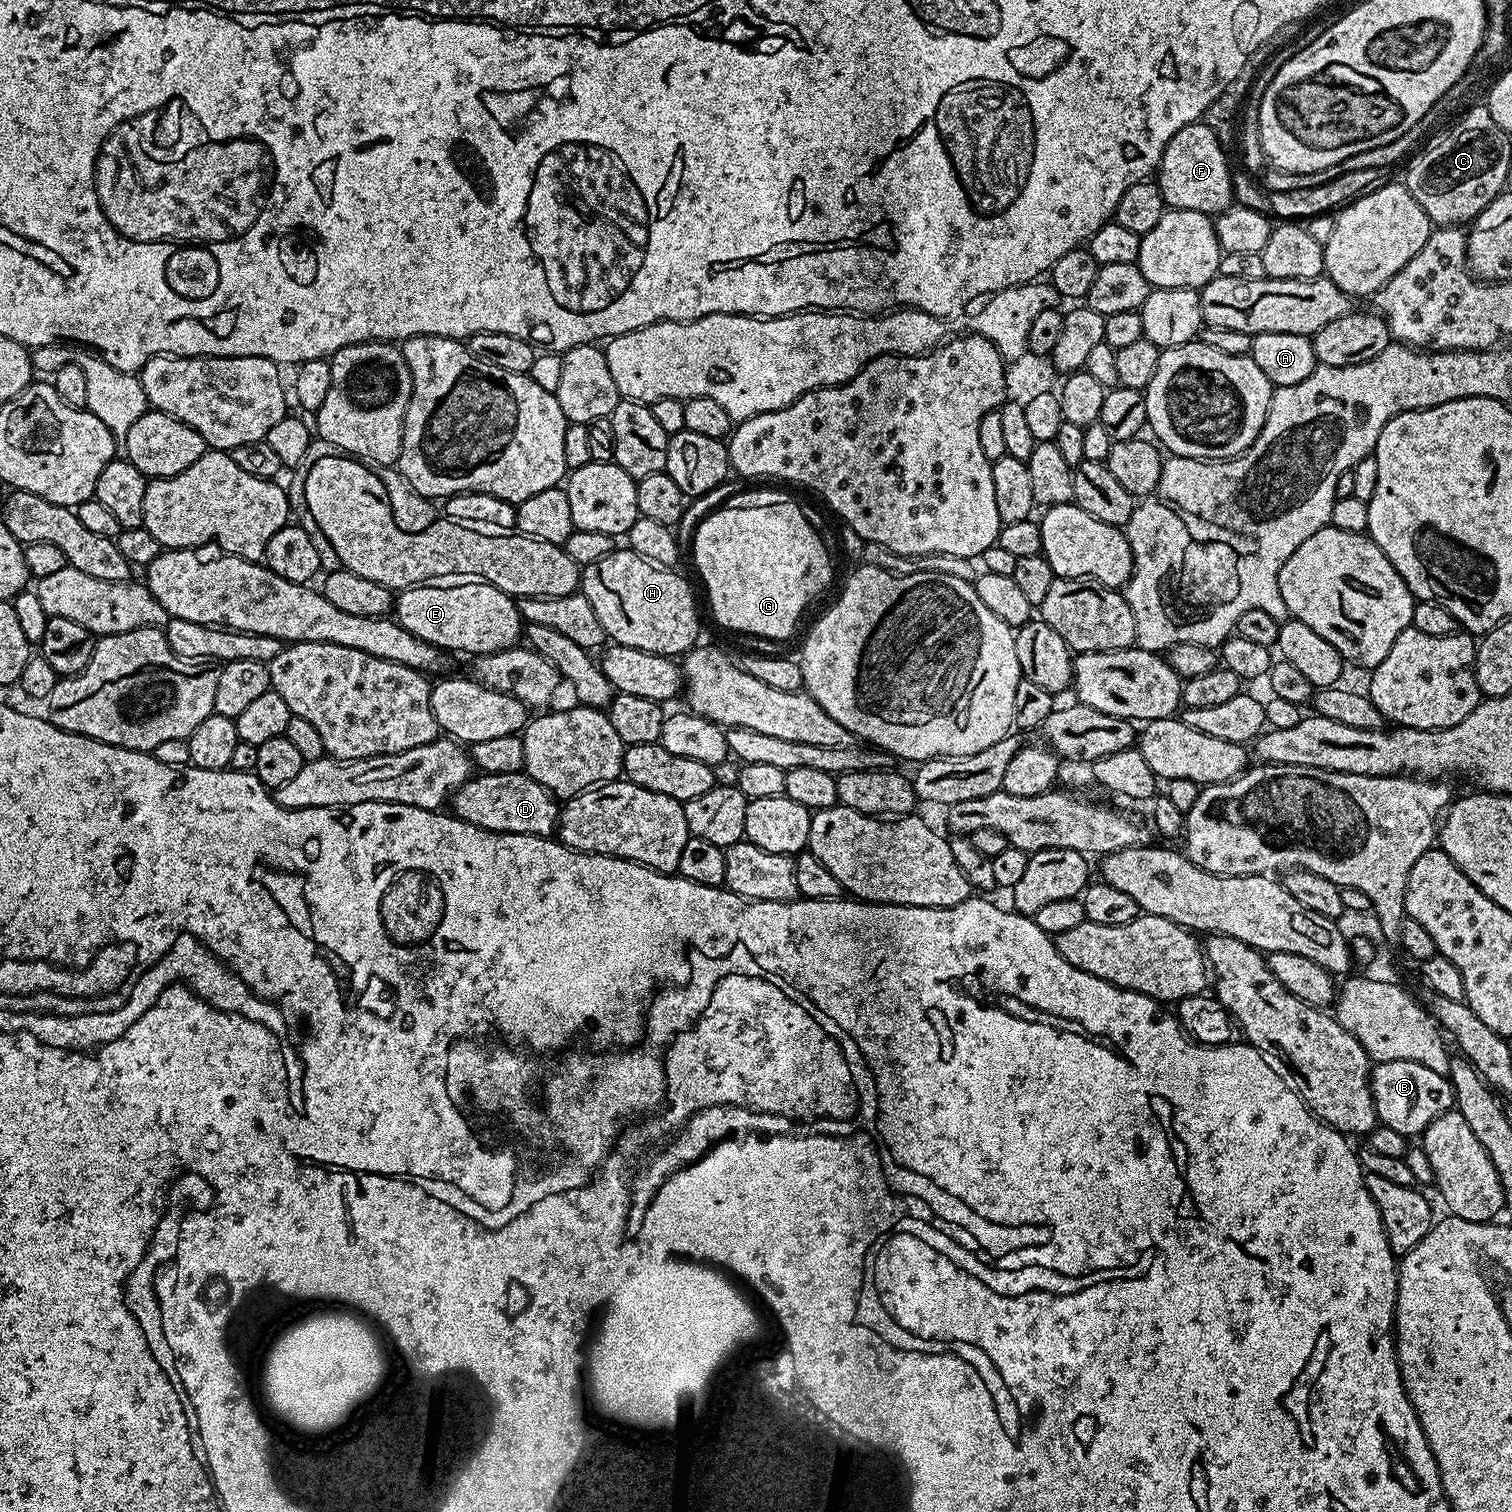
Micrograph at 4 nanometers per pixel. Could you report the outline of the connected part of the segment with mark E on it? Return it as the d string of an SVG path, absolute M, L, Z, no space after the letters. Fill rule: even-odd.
M452 582L442 588L429 584L405 588L395 597L394 619L403 628L410 630L410 634L438 646L441 650L447 650L449 653L472 652L473 657L506 650L513 647L519 641L516 639L521 639L522 636L522 621L517 601L492 584L483 582Z

